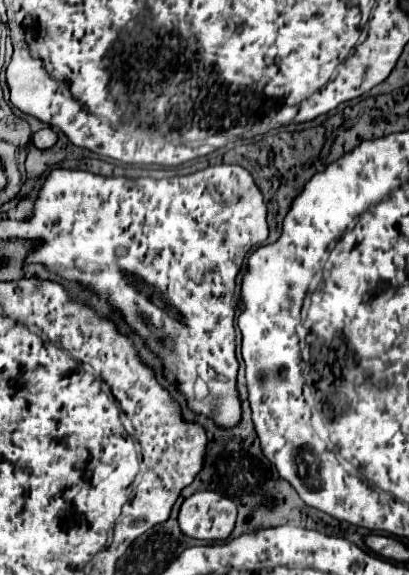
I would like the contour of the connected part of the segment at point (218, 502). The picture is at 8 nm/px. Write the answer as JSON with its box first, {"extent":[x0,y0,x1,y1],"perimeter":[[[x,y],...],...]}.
{"extent":[179,491,237,541],"perimeter":[[[201,491],[183,501],[179,511],[179,527],[185,535],[205,541],[223,541],[231,535],[237,519],[237,507],[231,499]]]}

